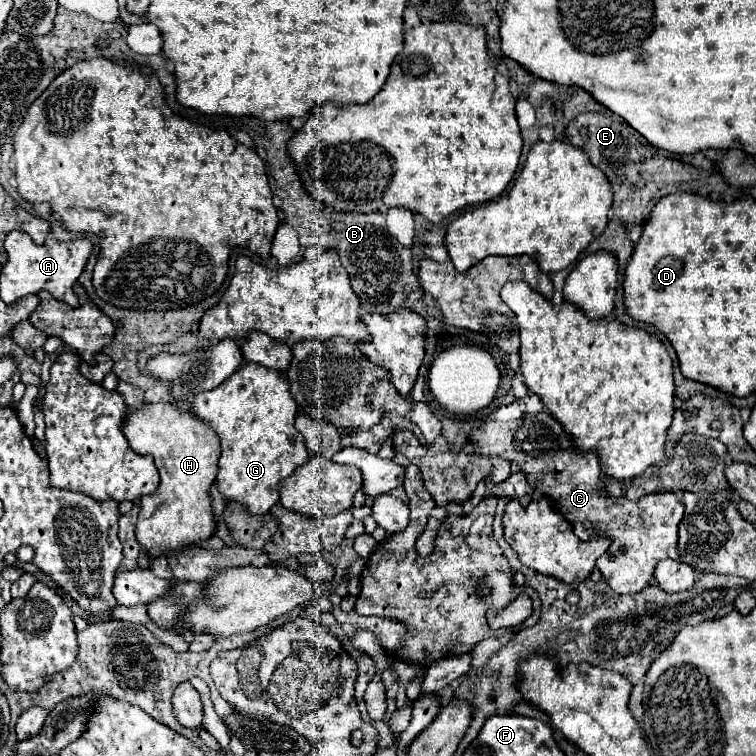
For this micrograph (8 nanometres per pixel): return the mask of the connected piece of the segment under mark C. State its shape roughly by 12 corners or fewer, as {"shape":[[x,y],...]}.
{"shape":[[548,411],[486,421],[476,453],[518,463],[598,559],[620,595],[678,559],[682,501],[612,503],[594,451]]}

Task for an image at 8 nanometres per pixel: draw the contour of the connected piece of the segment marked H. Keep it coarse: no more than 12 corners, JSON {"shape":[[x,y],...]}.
{"shape":[[172,403],[122,431],[154,457],[136,541],[174,557],[214,535],[218,435]]}

